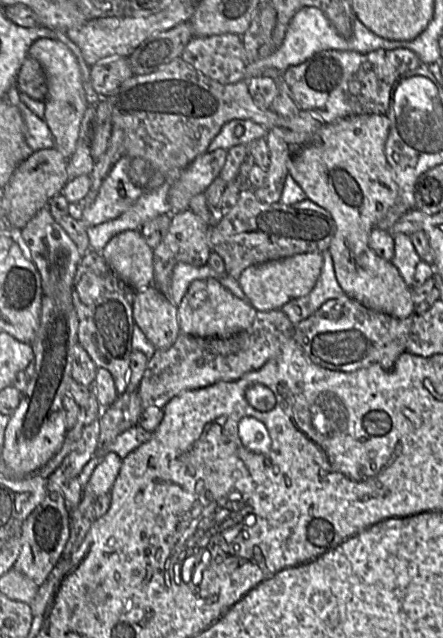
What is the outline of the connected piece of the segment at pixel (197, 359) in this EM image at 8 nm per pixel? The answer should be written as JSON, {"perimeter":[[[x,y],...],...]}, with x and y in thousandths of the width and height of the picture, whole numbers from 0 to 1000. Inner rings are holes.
{"perimeter":[[[632,484],[580,487],[569,509],[515,530],[449,528],[406,522],[395,538],[375,549],[352,549],[334,566],[312,608],[323,643],[366,641],[395,621],[420,611],[451,610],[503,597],[535,597],[553,586],[587,578],[603,566],[623,560],[637,541],[664,528],[666,511]]]}

